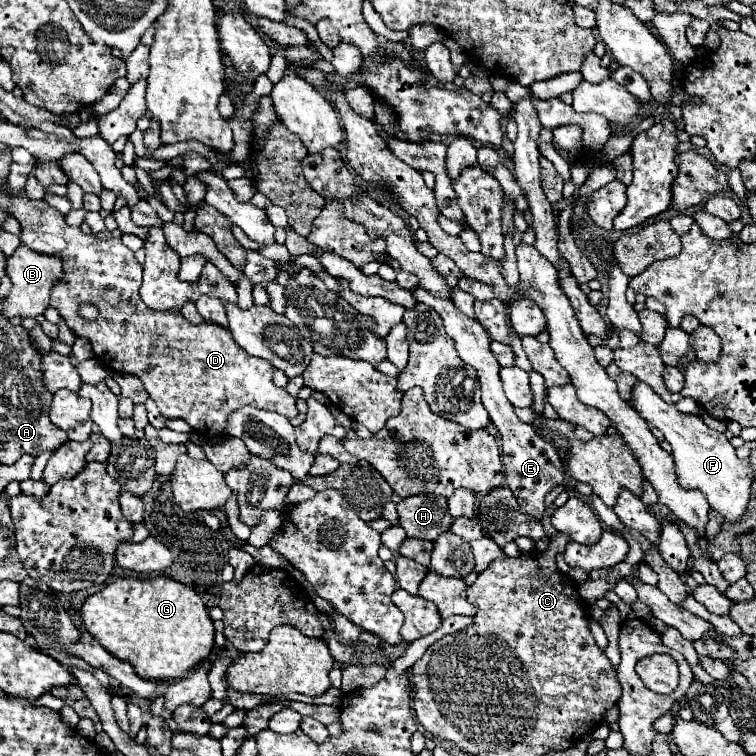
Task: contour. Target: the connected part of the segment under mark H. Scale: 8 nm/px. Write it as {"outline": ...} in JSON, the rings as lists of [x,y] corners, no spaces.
{"outline":[[[410,496],[396,504],[396,510],[398,524],[406,530],[406,534],[422,540],[436,540],[454,520],[448,512],[444,496]]]}

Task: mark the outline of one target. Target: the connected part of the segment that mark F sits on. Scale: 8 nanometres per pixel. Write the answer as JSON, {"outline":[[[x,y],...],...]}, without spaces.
{"outline":[[[638,382],[632,390],[632,406],[636,412],[652,426],[656,426],[664,438],[672,444],[672,456],[676,462],[676,474],[680,488],[700,490],[708,498],[710,508],[722,518],[724,524],[736,524],[748,514],[748,504],[752,496],[752,464],[750,460],[740,460],[736,448],[730,440],[712,428],[708,428],[700,416],[682,414],[676,406],[666,404],[650,386]]]}

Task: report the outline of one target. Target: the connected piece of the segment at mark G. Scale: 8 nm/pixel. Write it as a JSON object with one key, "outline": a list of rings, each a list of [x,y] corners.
{"outline":[[[118,578],[86,598],[82,606],[86,630],[116,658],[134,666],[146,680],[184,678],[214,648],[214,622],[198,592],[172,578]]]}

